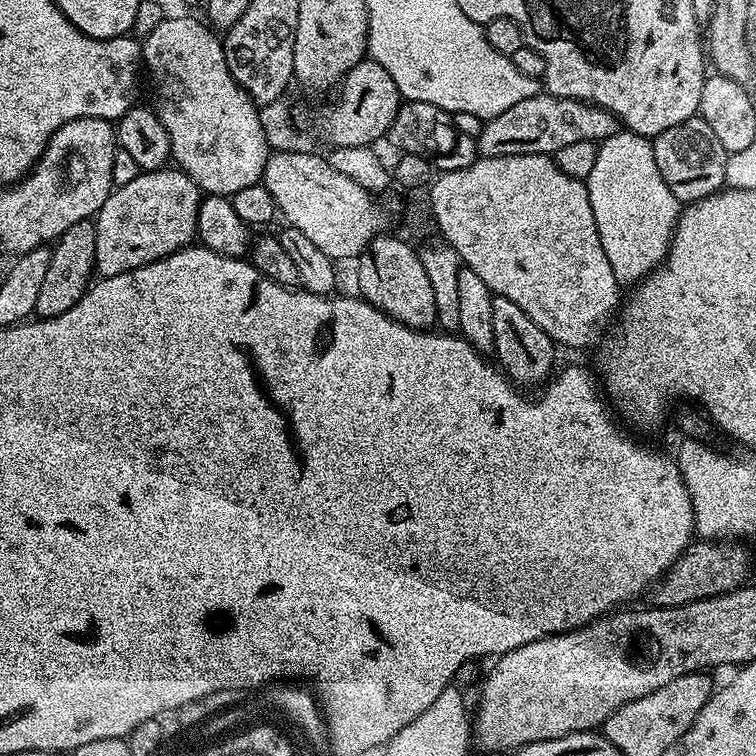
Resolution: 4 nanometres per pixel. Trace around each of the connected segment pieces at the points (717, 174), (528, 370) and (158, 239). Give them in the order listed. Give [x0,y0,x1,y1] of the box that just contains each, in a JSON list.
[[651,115,730,201],[492,295,557,386],[94,166,202,277]]

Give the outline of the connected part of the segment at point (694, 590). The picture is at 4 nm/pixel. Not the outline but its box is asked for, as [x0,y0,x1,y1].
[651,542,748,608]

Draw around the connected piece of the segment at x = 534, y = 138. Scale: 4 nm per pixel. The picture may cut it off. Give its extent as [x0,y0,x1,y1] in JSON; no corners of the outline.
[476,90,618,157]

